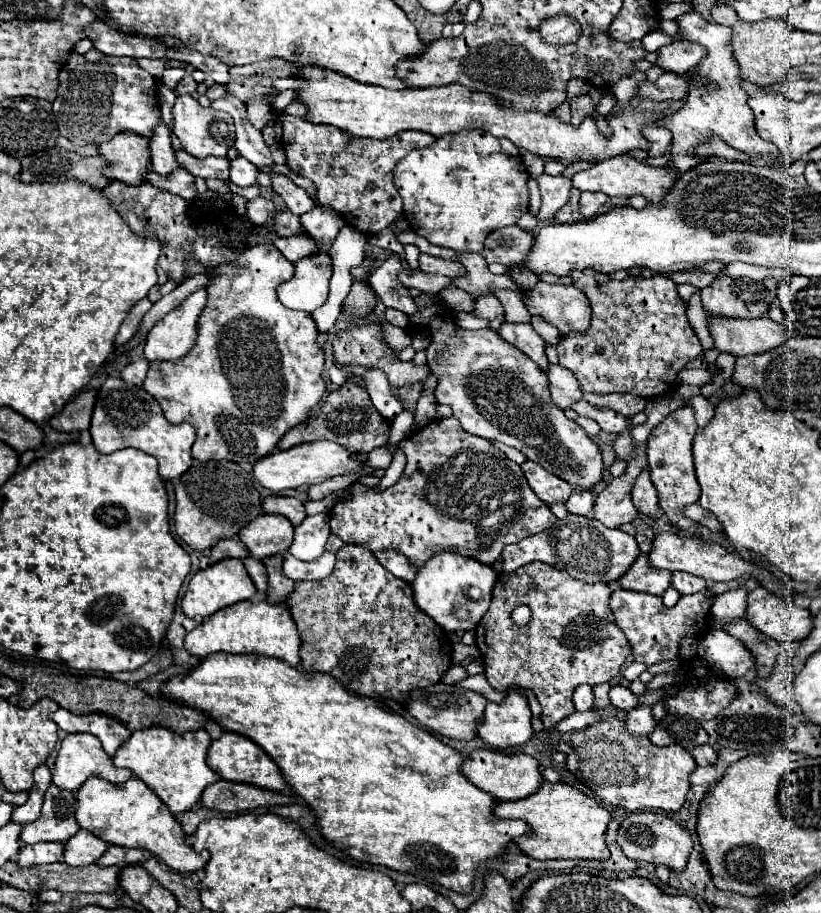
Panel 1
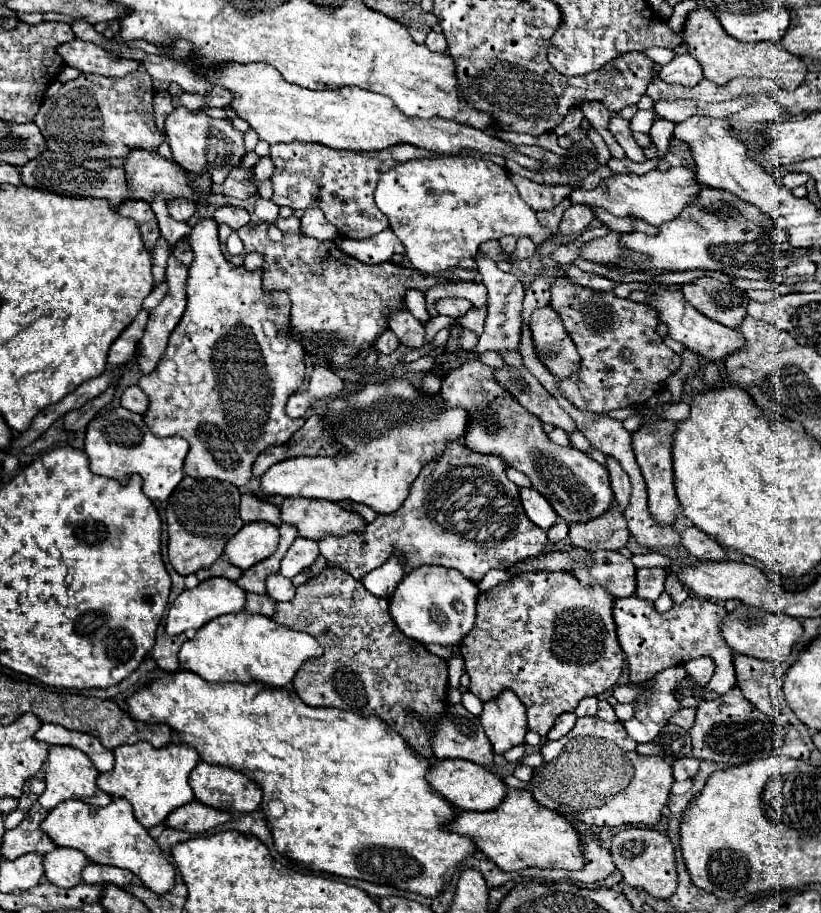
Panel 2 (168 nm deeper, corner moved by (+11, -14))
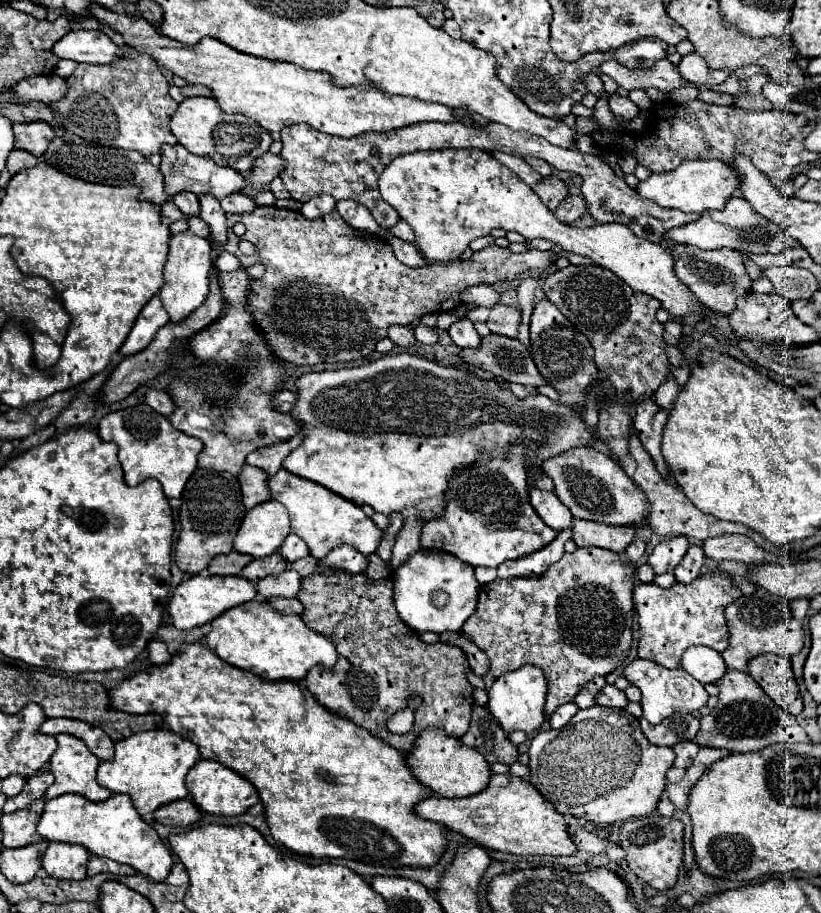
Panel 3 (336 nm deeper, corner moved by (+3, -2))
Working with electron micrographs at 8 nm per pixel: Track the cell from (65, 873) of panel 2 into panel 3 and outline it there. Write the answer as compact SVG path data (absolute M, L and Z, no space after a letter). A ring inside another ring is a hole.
M51 842L43 854L43 870L57 880L83 880L89 852L77 844Z

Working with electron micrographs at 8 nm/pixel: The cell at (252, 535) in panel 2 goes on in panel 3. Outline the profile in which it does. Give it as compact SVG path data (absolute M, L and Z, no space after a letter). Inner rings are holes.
M267 500L251 508L235 536L235 550L253 558L265 558L279 550L281 540L289 534L287 508L277 500Z

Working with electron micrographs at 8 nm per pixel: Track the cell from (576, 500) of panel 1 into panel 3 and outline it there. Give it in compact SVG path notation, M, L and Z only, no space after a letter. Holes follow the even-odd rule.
M567 528L565 532L557 534L557 540L549 544L549 548L543 548L541 552L533 554L531 558L525 560L511 560L509 564L501 564L497 568L499 578L519 578L519 576L541 576L549 570L551 564L555 564L563 556L563 544L571 538L571 530Z

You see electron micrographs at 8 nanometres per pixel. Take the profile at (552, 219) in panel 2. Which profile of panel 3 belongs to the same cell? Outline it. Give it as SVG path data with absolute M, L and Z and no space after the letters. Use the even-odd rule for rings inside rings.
M545 176L541 178L539 184L533 186L535 194L541 198L541 202L549 208L549 210L555 210L559 206L559 202L567 196L567 186L565 182L561 182L557 176Z

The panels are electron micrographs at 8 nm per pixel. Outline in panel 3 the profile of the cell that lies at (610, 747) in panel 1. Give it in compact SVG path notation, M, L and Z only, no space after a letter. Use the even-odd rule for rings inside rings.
M591 706L589 710L579 710L573 720L561 728L561 730L541 730L533 740L531 740L531 746L529 746L529 770L531 770L531 784L541 792L541 796L545 800L549 800L555 810L559 814L571 814L571 816L579 816L579 818L585 818L589 822L597 822L597 824L611 824L611 822L617 822L617 820L631 820L631 818L639 818L639 816L645 816L645 814L651 814L659 802L659 796L661 792L665 790L665 772L673 766L673 750L669 746L653 746L649 744L649 740L645 740L641 728L639 728L639 722L637 718L629 716L625 710L617 710L617 708L605 708L605 706Z

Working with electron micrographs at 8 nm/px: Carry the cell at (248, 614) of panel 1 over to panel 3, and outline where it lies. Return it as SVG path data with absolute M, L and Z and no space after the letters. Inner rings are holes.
M261 600L245 602L215 618L211 622L211 632L207 634L207 648L213 650L223 662L253 672L265 680L299 682L313 666L321 664L331 670L337 660L333 644L329 644L325 636L307 628L301 616L279 614L269 604L263 606Z

